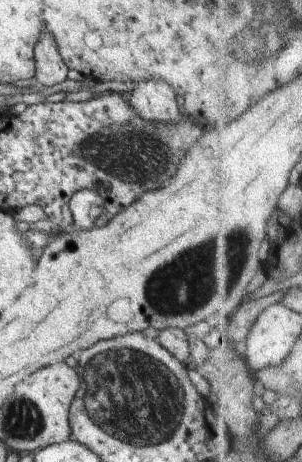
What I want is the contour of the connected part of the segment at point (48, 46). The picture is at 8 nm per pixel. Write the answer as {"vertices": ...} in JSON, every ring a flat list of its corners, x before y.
{"vertices":[[53,32,40,34,40,40,38,40,34,48,39,56,36,59,35,77,44,86,60,84,68,76,69,68,58,52,57,41,55,38,52,38,53,35]]}

